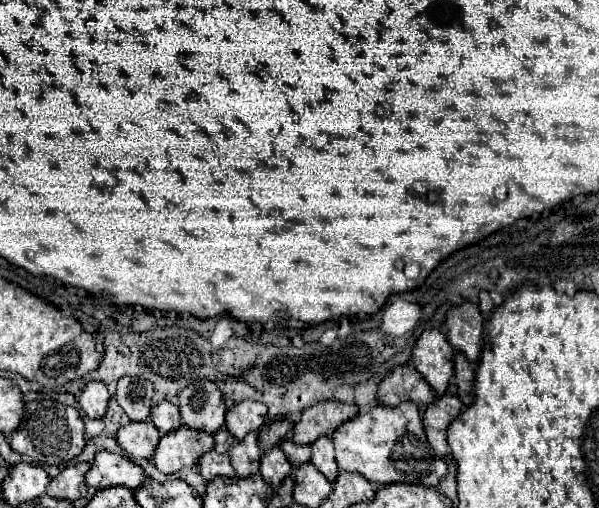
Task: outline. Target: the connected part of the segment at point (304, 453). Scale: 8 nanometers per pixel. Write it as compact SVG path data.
M286 438L280 442L280 448L292 466L298 466L298 464L310 460L310 446L296 446L292 440Z

